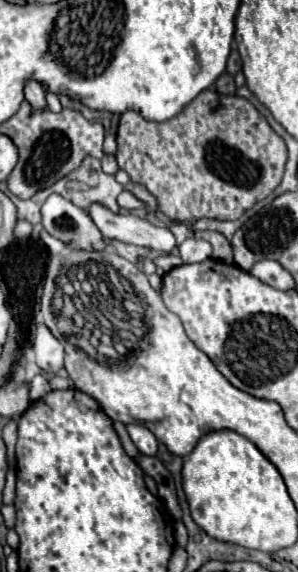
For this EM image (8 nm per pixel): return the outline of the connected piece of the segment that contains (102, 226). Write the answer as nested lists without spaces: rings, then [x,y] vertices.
[[[92,202],[86,212],[98,226],[98,230],[102,230],[104,238],[116,238],[126,244],[148,246],[166,254],[176,248],[174,234],[168,228],[158,228],[148,220],[132,214],[114,214],[112,210],[106,210],[106,206],[102,206],[100,202]]]

